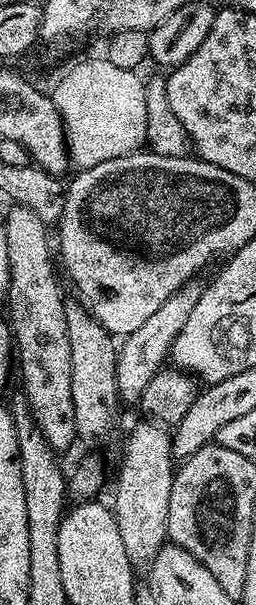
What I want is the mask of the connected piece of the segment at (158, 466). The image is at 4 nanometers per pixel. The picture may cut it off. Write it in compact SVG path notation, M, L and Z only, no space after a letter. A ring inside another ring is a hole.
M156 422L144 423L135 425L125 440L117 497L111 503L119 538L123 538L123 550L127 550L131 566L141 574L148 573L149 565L167 543L167 514L175 475L172 435Z

